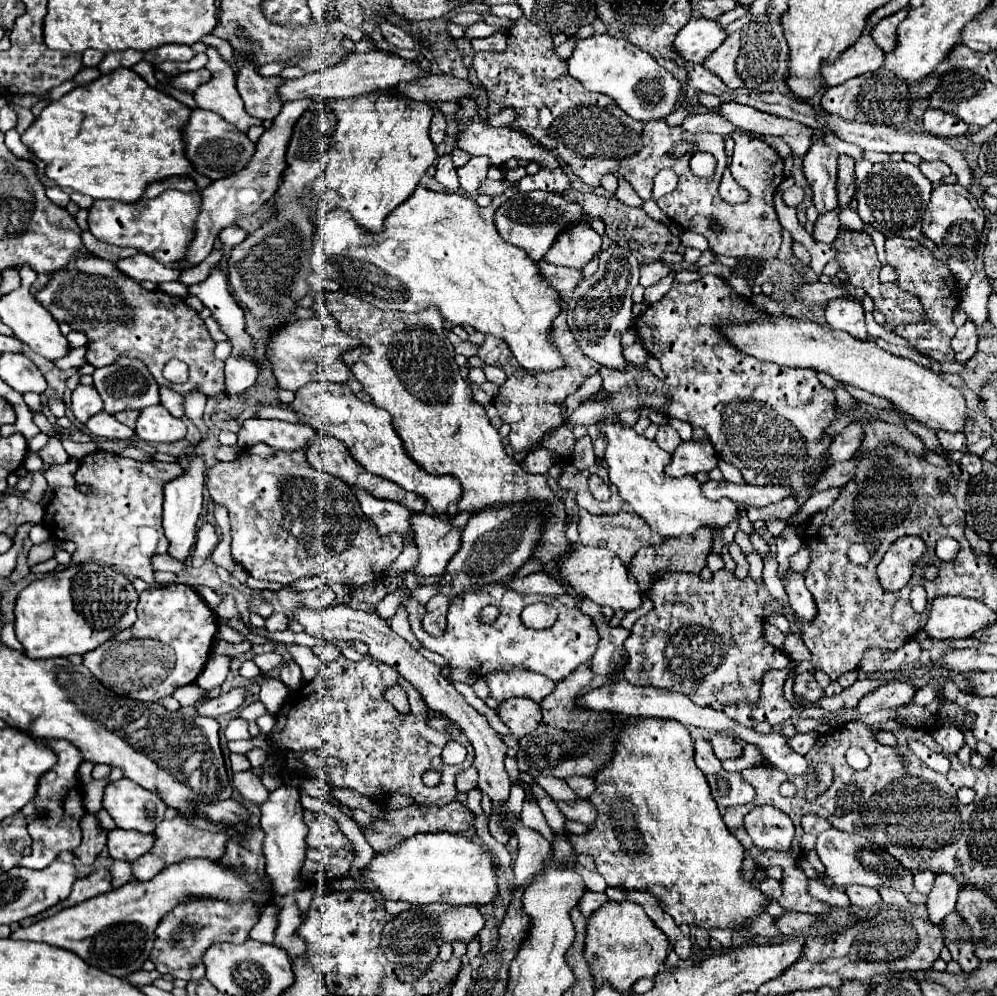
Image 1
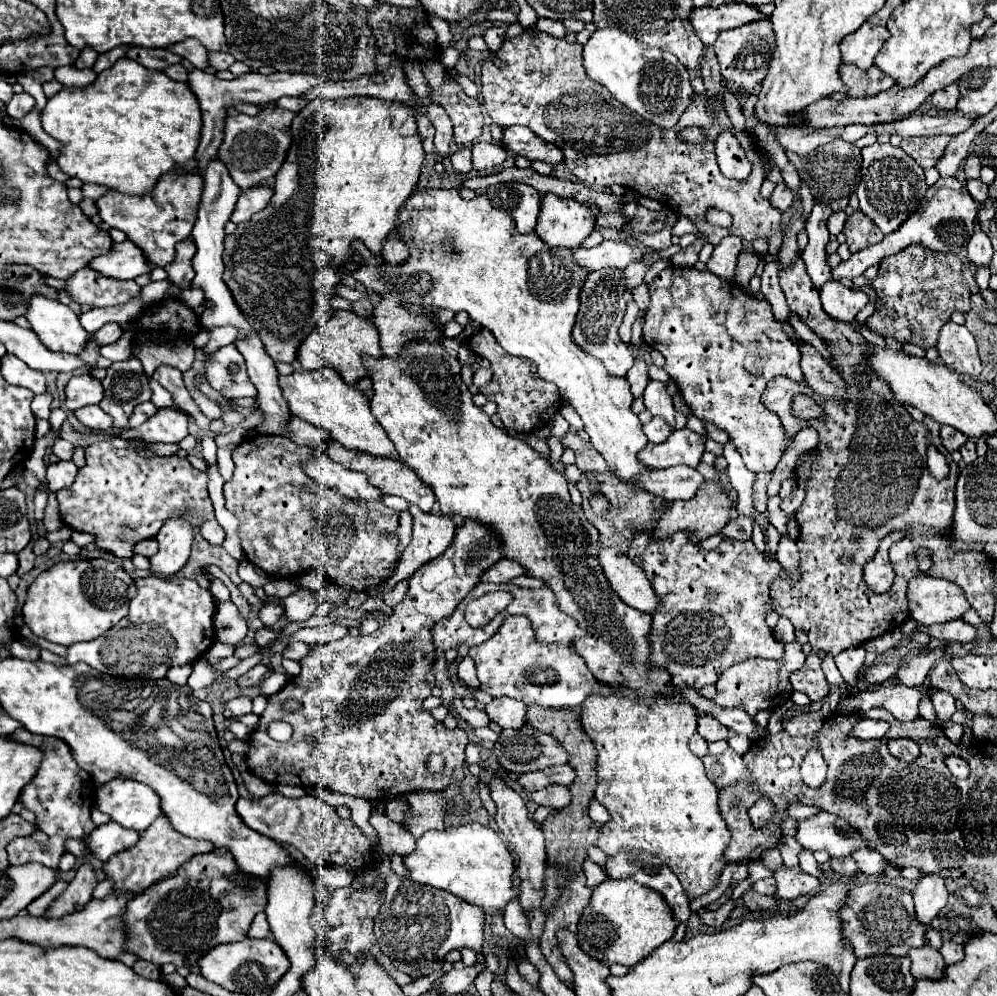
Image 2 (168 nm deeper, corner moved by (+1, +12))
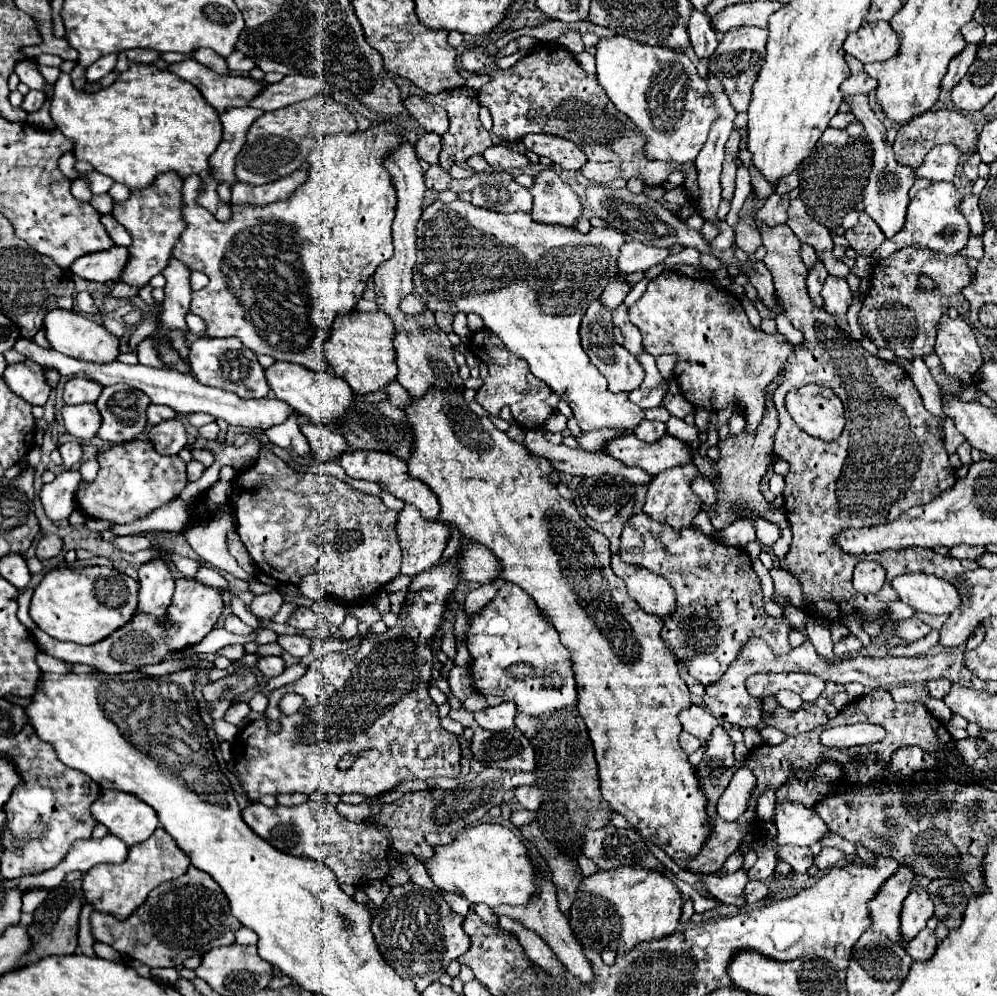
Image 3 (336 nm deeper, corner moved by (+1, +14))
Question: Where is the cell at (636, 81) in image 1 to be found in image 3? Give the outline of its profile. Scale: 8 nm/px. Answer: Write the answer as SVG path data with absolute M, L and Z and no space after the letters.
M610 36L600 38L596 46L596 72L598 84L606 90L608 98L620 112L626 112L634 120L638 128L646 134L646 156L652 160L668 160L668 162L694 162L702 144L708 138L710 124L714 122L714 108L712 98L708 94L706 78L700 78L696 66L684 52L660 48L660 46L646 46L630 40L628 36Z

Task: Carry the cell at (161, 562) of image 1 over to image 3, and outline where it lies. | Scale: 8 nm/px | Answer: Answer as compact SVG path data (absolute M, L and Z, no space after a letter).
M120 536L116 538L116 548L122 552L140 552L152 548L152 544L144 536Z

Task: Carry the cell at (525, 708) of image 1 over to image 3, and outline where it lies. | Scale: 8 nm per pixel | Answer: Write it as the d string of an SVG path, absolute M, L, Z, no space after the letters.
M502 702L498 706L488 706L474 714L476 722L486 730L508 730L514 726L516 716L516 704L514 702Z

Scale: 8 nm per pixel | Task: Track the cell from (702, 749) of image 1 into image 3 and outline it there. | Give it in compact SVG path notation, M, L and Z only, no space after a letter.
M682 732L680 734L680 746L682 746L682 750L686 752L686 754L692 754L692 752L696 752L698 748L700 748L700 740L696 738L696 736L692 736L692 734L688 734L688 732Z

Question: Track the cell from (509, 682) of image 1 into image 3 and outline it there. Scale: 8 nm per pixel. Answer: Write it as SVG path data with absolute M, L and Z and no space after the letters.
M504 584L482 614L472 620L466 646L472 656L470 674L474 688L480 694L496 694L512 700L518 712L532 716L576 704L578 696L570 652L560 642L556 628L540 618L534 598L516 584Z

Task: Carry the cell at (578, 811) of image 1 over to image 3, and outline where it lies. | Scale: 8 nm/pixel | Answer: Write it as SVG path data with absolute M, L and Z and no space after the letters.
M520 786L514 790L514 794L526 810L538 810L538 804L542 804L542 790L536 786Z

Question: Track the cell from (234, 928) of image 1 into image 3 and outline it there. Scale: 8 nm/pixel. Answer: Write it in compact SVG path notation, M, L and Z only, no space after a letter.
M190 866L184 876L154 888L146 902L126 920L118 920L108 912L94 910L90 918L92 934L98 942L112 946L124 956L140 960L150 968L180 966L190 956L204 956L216 946L232 944L236 940L234 934L238 928L242 928L242 924L230 914L226 896L198 894L198 886L204 892L214 892L218 888L208 874Z

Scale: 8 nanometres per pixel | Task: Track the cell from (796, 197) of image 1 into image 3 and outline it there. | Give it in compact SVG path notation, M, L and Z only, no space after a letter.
M772 194L770 198L766 198L764 206L754 214L754 222L760 220L760 222L766 222L768 226L776 226L776 224L782 224L786 222L786 212L788 212L788 206L790 206L790 196L788 194Z

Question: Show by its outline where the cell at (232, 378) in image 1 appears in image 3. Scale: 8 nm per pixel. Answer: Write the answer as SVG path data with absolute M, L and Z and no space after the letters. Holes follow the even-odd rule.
M200 336L192 342L190 346L190 368L194 372L194 378L200 384L206 386L216 386L216 388L226 388L242 398L264 398L270 392L270 386L266 384L266 376L262 366L258 364L256 356L252 350L242 346L238 338L208 338ZM238 360L240 366L232 366L232 362Z

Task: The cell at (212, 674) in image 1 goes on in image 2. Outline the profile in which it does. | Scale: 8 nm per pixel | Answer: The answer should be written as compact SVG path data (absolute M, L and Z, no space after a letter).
M228 600L228 602L220 602L216 616L214 616L214 630L216 630L216 638L224 644L238 644L244 640L246 632L248 632L248 624L246 620L240 616L238 608Z

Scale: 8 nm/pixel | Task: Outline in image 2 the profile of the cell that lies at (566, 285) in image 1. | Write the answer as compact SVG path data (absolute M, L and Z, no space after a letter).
M604 240L596 248L578 248L574 252L574 260L588 270L602 268L618 268L624 270L630 262L642 260L642 250L624 240Z

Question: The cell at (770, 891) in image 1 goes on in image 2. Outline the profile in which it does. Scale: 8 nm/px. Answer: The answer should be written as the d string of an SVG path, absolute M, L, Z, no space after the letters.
M764 878L764 880L758 880L752 888L754 888L754 892L758 892L758 894L774 896L774 892L776 892L776 880L774 880L774 878Z

